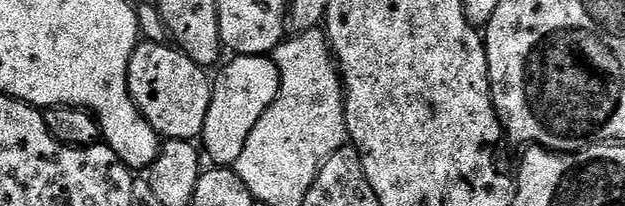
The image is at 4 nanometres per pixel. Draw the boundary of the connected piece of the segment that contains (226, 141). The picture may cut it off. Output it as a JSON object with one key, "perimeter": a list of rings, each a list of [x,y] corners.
{"perimeter":[[[269,55],[239,56],[213,81],[208,106],[208,118],[200,137],[205,155],[210,155],[209,163],[214,166],[232,166],[244,151],[248,134],[256,127],[256,122],[264,118],[264,110],[272,106],[280,90],[280,70]]]}

